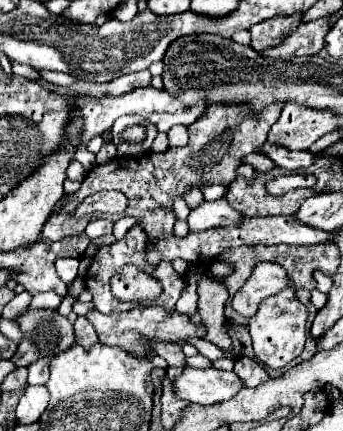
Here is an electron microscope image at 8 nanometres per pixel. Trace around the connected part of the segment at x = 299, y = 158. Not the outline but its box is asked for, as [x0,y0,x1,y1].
[258,141,314,171]

